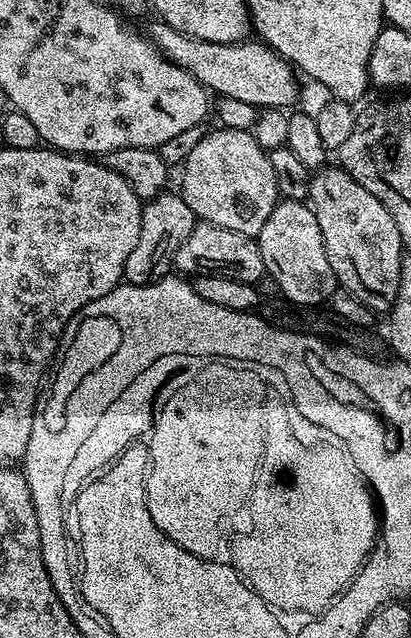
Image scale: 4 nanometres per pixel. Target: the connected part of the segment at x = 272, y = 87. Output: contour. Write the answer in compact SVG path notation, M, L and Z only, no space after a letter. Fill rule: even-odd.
M164 22L156 23L150 26L148 35L161 51L161 55L187 70L187 74L194 76L210 93L218 92L218 97L250 103L258 110L285 110L290 107L288 104L296 102L298 73L288 60L284 60L267 45L260 42L207 42L203 38L183 34Z

